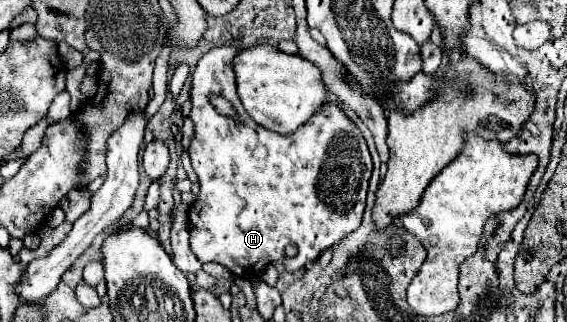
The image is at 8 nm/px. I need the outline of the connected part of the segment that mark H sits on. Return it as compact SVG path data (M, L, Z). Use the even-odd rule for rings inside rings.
M221 46L221 48L215 48L211 52L207 52L195 66L195 72L191 76L191 92L189 92L189 98L191 98L191 112L189 112L189 120L193 120L193 130L195 130L195 136L191 140L191 146L189 146L189 156L191 156L191 162L193 162L193 170L195 174L199 176L199 198L189 206L189 234L191 234L191 250L195 252L195 256L201 260L201 262L217 262L221 266L225 266L233 276L237 278L247 278L247 280L253 280L257 278L259 274L253 274L253 270L263 270L267 264L273 264L273 262L281 262L285 264L285 270L287 272L297 272L301 270L303 266L311 264L317 260L317 256L335 246L337 242L341 242L349 232L357 230L359 224L361 224L361 218L363 218L363 210L365 210L365 196L367 196L367 184L369 184L369 178L371 178L371 172L373 172L373 162L371 162L371 154L367 150L367 144L365 144L365 138L361 134L361 130L357 128L357 124L345 116L345 112L333 104L333 102L327 102L321 106L319 112L315 112L311 116L309 122L305 122L301 128L297 128L297 132L293 134L277 134L277 132L269 132L265 128L261 128L259 124L255 124L247 112L243 110L241 106L241 100L237 96L237 90L235 90L235 74L233 74L233 58L239 50L235 48L229 48L229 46ZM211 96L225 96L231 106L237 110L237 120L231 118L231 116L225 116L225 114L219 114L215 110L215 106L211 104ZM287 244L297 244L299 252L295 258L289 258L285 256L285 246Z

